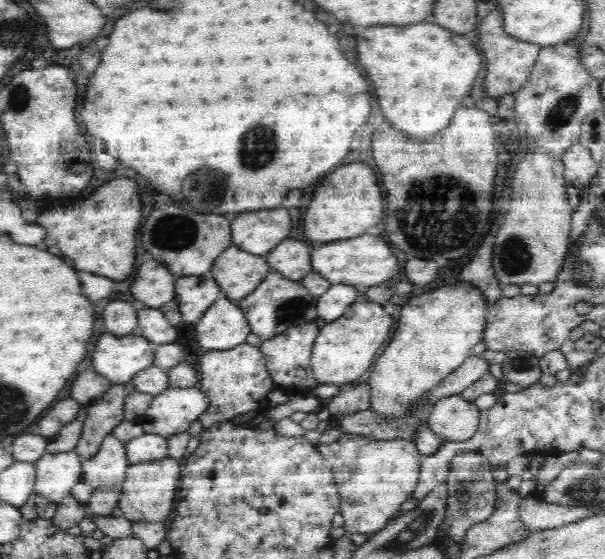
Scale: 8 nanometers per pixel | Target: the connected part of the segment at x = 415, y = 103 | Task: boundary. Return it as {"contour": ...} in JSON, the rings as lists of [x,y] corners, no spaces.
{"contour":[[[416,23],[410,27],[396,25],[374,25],[358,35],[358,57],[364,65],[368,79],[374,85],[374,93],[378,97],[378,105],[386,119],[400,131],[416,139],[428,139],[436,135],[448,121],[452,121],[452,113],[456,113],[456,105],[470,95],[472,85],[480,71],[483,71],[484,61],[481,61],[480,50],[476,49],[466,36],[448,31],[440,25],[432,23]]]}

